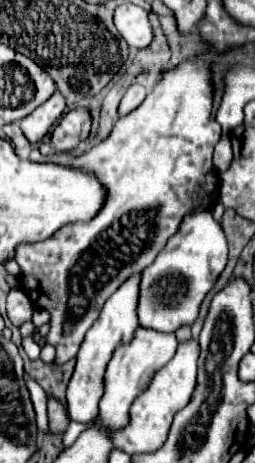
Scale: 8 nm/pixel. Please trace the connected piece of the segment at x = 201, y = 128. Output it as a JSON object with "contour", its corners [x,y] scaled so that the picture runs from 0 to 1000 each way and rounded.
{"contour":[[[769,123],[667,149],[635,162],[612,179],[596,201],[557,218],[541,235],[471,253],[439,274],[431,292],[369,313],[314,339],[259,339],[259,335],[157,335],[149,322],[125,322],[118,348],[149,352],[227,352],[251,361],[282,361],[306,369],[337,369],[376,378],[416,413],[416,430],[400,451],[376,469],[345,482],[275,482],[227,495],[204,512],[157,525],[78,525],[63,533],[63,568],[78,572],[78,620],[110,633],[125,659],[141,667],[173,667],[196,676],[196,711],[180,719],[180,741],[220,749],[220,788],[251,788],[298,771],[314,741],[384,689],[384,672],[400,654],[502,603],[502,594],[557,585],[580,577],[643,525],[690,503],[706,473],[729,456],[753,456],[769,443],[831,443],[855,417],[855,382],[847,365],[831,361],[831,326],[863,300],[863,270],[824,261],[831,235],[831,188],[816,162],[816,127],[824,123]]]}

